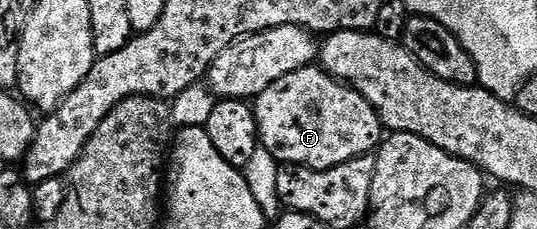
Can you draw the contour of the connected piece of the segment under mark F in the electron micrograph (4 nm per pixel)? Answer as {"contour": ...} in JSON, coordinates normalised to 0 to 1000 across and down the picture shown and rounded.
{"contour":[[[596,288],[559,297],[497,376],[475,428],[484,642],[493,646],[523,716],[561,716],[568,734],[622,734],[665,681],[685,681],[713,607],[713,546],[702,489],[648,367],[637,367]]]}

